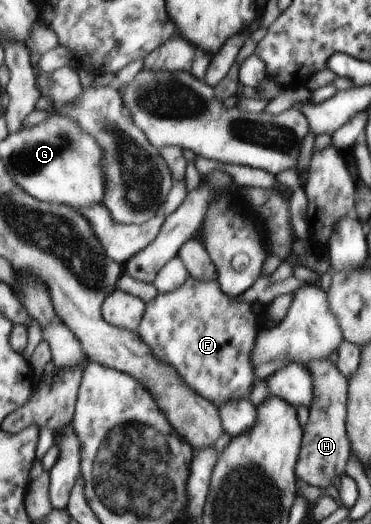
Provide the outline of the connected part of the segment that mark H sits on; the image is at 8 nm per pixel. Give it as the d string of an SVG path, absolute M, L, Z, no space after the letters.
M328 358L310 360L302 364L312 376L312 402L302 435L301 454L298 456L297 475L300 482L316 488L334 486L334 479L342 478L344 466L350 454L350 442L346 436L347 379L338 372Z

